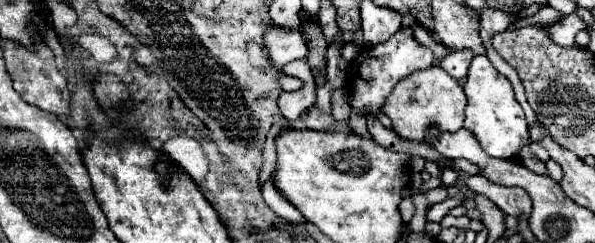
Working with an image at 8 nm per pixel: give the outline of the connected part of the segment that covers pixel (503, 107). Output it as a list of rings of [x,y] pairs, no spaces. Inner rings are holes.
[[[451,51],[443,59],[439,59],[439,67],[445,69],[451,77],[465,77],[468,71],[467,81],[463,87],[469,101],[465,121],[469,123],[469,131],[477,135],[485,153],[489,153],[491,157],[515,157],[519,148],[530,138],[525,113],[519,101],[515,99],[511,83],[491,65],[487,55],[477,55],[475,59],[473,57],[473,51]]]

